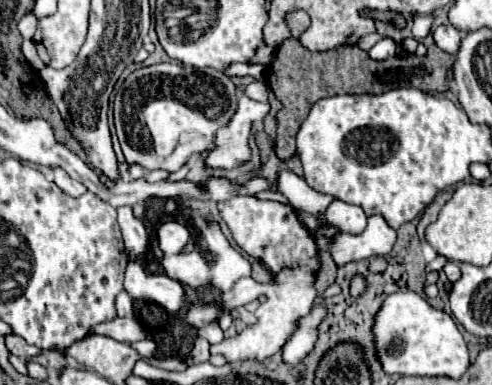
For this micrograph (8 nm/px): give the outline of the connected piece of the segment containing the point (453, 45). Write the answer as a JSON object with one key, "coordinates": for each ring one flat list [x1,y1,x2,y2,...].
{"coordinates":[[439,26,435,32,433,32,433,38,435,38,435,44,445,50,447,54,457,54,459,52,459,44,461,44,461,32,455,30,453,26]]}

